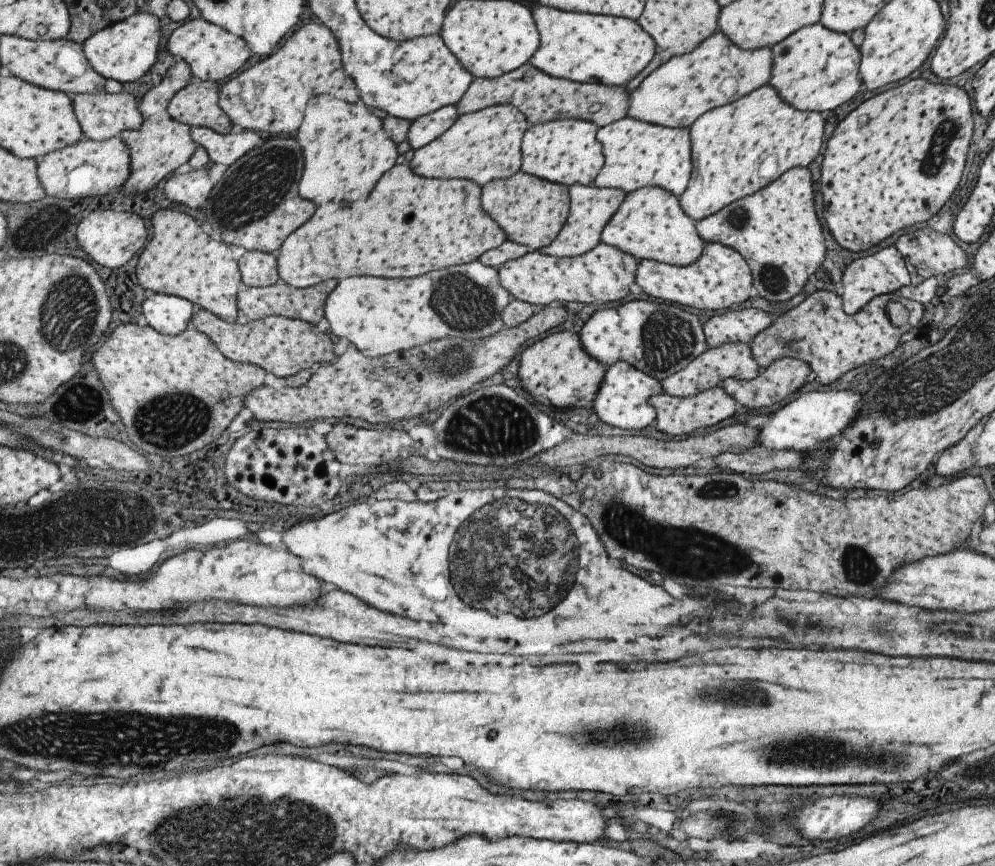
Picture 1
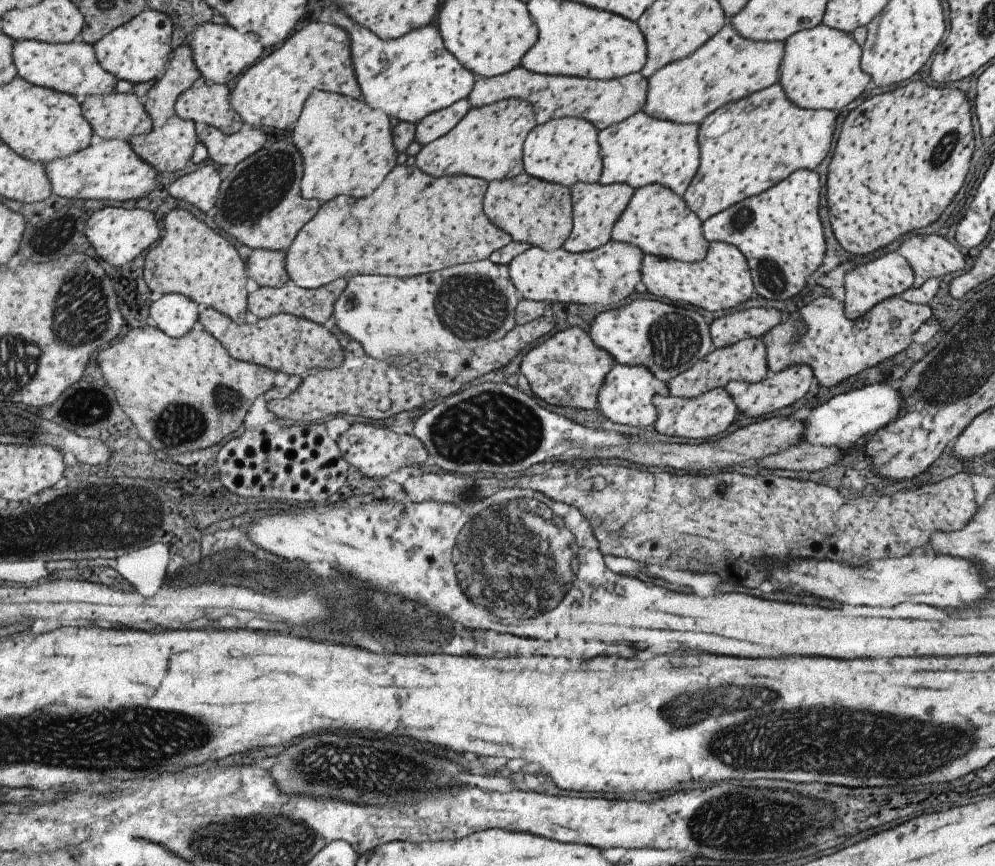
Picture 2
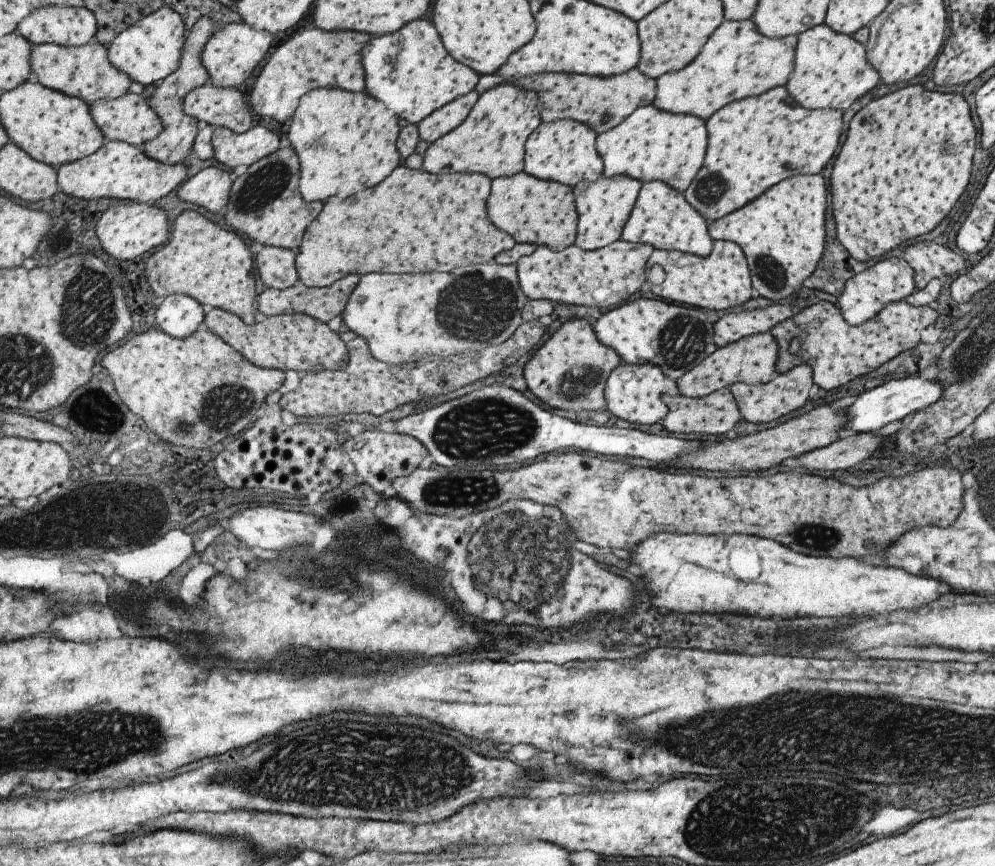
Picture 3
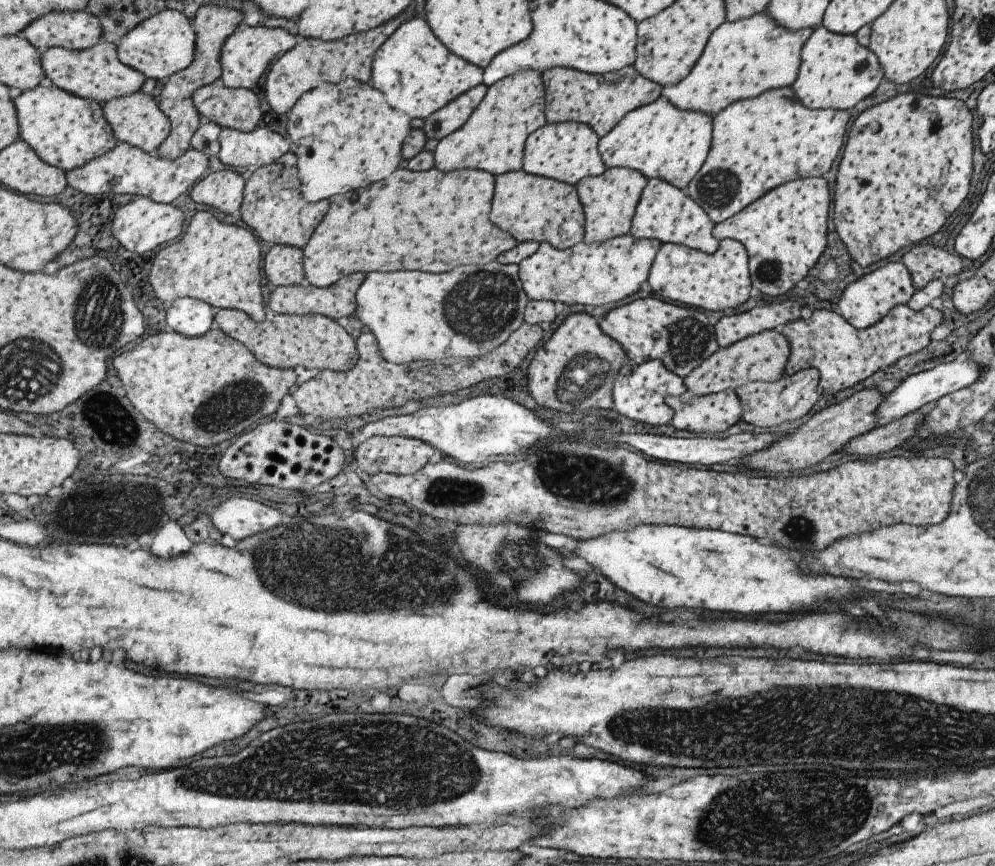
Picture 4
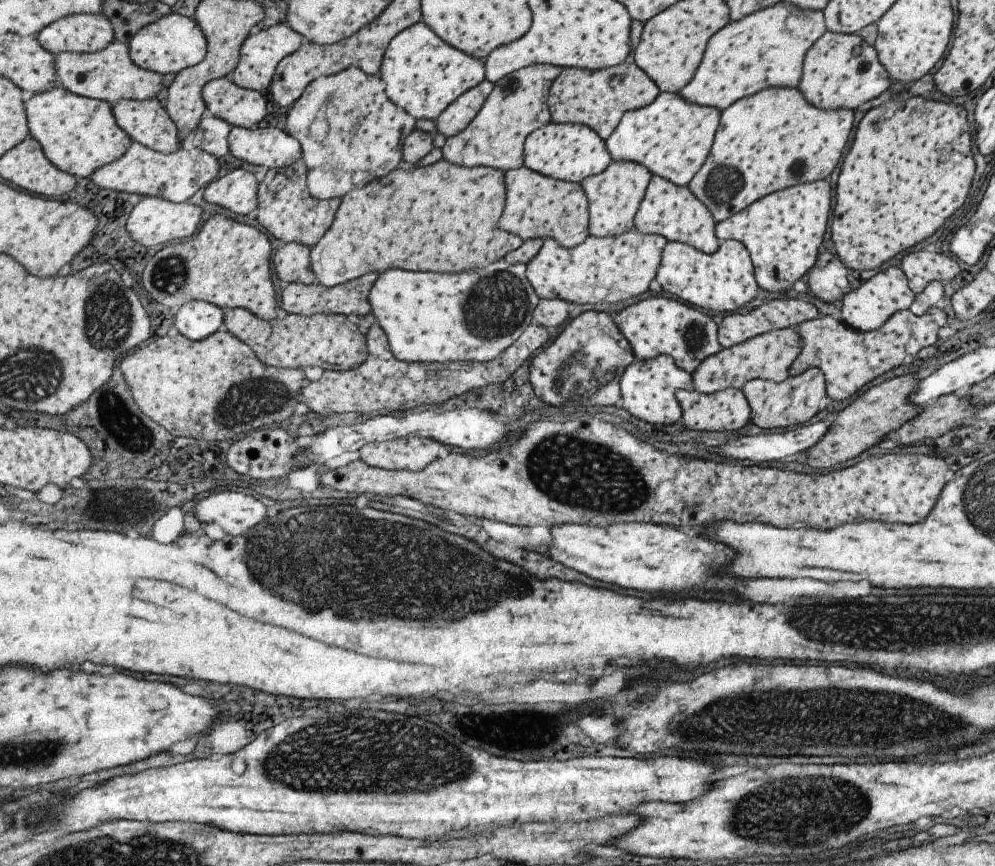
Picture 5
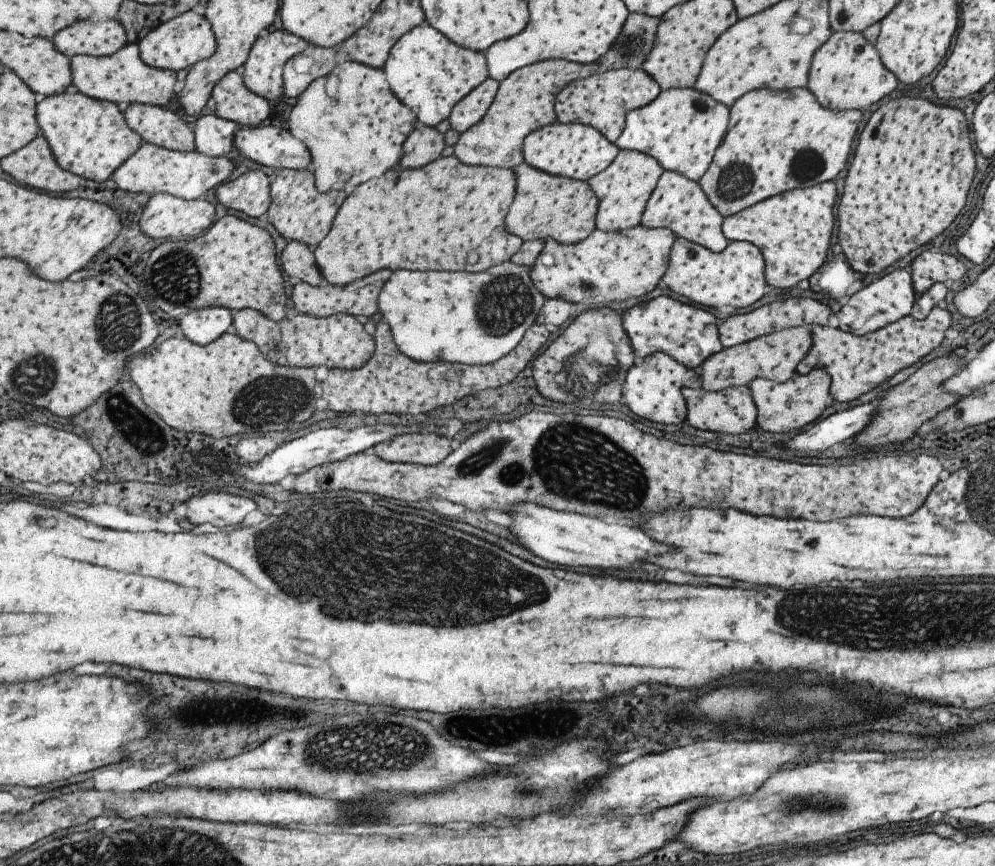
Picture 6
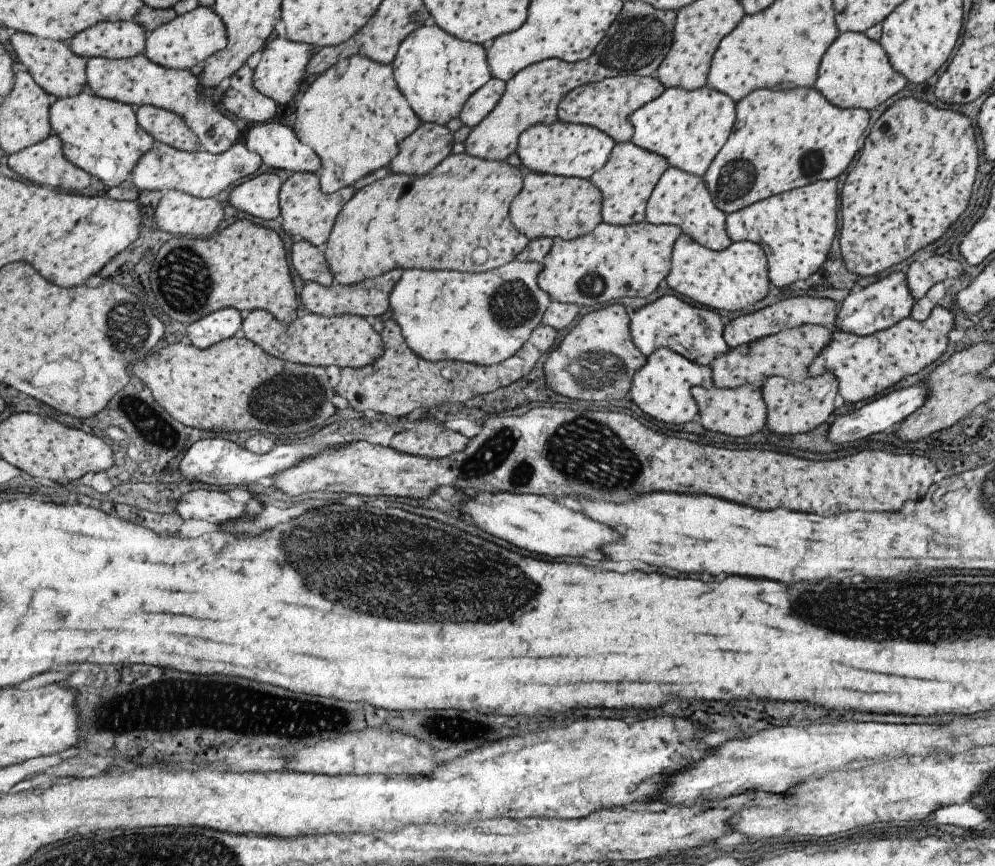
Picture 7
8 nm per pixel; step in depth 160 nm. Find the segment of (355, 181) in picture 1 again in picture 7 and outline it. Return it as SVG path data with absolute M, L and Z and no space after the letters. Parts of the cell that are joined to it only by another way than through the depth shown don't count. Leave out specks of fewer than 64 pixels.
M353 55L306 82L295 99L295 136L321 158L318 183L323 193L351 187L361 176L389 164L399 142L421 123L395 84L392 66Z

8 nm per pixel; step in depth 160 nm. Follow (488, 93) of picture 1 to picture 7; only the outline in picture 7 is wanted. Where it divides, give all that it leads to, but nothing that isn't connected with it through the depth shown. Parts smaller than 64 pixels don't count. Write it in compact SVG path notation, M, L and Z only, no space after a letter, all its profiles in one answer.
M619 75L605 77L594 83L578 86L570 90L557 105L556 115L559 121L576 123L598 128L615 143L631 140L633 127L628 118L635 109L648 103L664 91L664 86L655 77Z

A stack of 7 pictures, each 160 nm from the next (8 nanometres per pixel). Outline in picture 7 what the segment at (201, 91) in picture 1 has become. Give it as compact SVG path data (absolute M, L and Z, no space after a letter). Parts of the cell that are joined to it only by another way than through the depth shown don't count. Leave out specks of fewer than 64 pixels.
M247 65L238 68L230 78L229 86L221 94L223 106L239 119L249 122L267 122L273 118L277 105L263 96L252 83L252 69Z

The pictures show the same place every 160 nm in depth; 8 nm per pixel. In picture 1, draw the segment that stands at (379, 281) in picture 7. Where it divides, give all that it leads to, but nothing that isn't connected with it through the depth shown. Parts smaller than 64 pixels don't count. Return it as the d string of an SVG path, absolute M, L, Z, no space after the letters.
M277 279L277 282L266 287L249 287L247 290L240 290L237 293L236 305L239 312L243 312L246 316L247 321L256 321L266 316L279 315L315 325L324 317L325 298L335 288L335 284L337 284L335 280L327 280L327 282L321 282L321 284L312 287L296 289L285 284L281 279Z

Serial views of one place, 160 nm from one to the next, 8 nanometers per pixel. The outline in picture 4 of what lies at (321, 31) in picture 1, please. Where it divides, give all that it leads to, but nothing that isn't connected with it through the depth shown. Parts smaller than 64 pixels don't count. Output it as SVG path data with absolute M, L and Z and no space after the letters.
M409 6L407 10L401 11L393 18L383 22L382 25L371 30L348 34L334 41L327 42L307 37L299 38L291 50L280 54L275 62L271 62L269 66L269 72L267 72L265 84L263 84L263 96L266 105L275 114L285 114L303 92L307 92L320 84L339 82L343 78L355 78L355 80L367 82L371 76L371 63L375 51L401 23L413 15L413 7Z

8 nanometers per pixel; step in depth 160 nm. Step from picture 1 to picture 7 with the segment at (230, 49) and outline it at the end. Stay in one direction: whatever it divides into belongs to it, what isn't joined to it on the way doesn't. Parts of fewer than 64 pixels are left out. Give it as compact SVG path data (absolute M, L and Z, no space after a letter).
M273 38L263 52L259 63L252 70L252 83L263 96L271 98L277 104L287 104L296 99L306 84L304 73L308 60L316 53L317 48L305 43L294 43L289 39Z

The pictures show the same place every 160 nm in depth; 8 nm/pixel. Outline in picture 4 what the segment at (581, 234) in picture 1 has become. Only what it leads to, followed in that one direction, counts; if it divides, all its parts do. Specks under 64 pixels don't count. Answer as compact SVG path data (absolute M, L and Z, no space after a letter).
M625 167L606 168L594 177L583 177L575 184L584 214L582 241L587 244L629 233L630 221L639 200L646 178L639 172Z

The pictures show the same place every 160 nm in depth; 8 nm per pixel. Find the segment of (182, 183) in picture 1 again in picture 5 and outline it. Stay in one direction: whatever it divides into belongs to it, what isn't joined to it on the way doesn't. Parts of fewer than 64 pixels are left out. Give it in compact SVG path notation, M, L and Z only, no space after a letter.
M233 170L211 182L203 192L203 199L237 215L252 215L257 206L257 186L251 172Z

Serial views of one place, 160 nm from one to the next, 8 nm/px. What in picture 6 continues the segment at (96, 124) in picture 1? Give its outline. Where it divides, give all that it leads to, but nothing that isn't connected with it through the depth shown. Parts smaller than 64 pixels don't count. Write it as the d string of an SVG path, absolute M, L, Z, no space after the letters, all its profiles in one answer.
M135 103L125 107L127 122L145 140L172 151L192 151L194 131L187 128L175 112L166 107Z

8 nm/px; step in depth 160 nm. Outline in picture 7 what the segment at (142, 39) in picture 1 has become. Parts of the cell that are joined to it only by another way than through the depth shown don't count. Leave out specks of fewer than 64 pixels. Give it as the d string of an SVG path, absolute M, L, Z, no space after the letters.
M197 7L176 16L149 34L145 54L159 66L187 70L201 64L207 57L225 48L225 45L226 30L219 15L215 14L212 7Z

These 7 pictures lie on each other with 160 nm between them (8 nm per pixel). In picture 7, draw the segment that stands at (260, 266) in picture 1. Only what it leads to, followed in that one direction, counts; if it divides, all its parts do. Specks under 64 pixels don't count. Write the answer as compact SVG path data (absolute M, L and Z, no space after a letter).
M300 239L292 244L289 262L305 283L313 281L329 286L335 282L325 262L322 248L313 246L306 240Z

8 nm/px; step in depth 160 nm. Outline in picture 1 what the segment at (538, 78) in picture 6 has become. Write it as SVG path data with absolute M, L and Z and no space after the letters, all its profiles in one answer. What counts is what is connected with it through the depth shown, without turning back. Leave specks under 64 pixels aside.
M495 105L459 115L435 140L415 149L408 163L420 177L467 179L480 187L493 179L505 179L520 170L520 140L529 124L513 105Z

